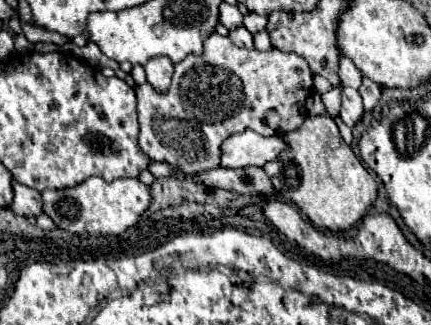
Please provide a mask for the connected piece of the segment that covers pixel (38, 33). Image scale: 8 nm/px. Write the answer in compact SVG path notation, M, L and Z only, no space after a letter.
M21 22L21 30L23 30L23 34L25 34L25 38L29 40L29 42L55 42L55 44L67 44L67 42L71 42L69 38L65 38L65 36L61 36L61 34L57 34L57 32L47 32L47 30L43 30L43 28L35 28L33 24L27 24L27 22Z

